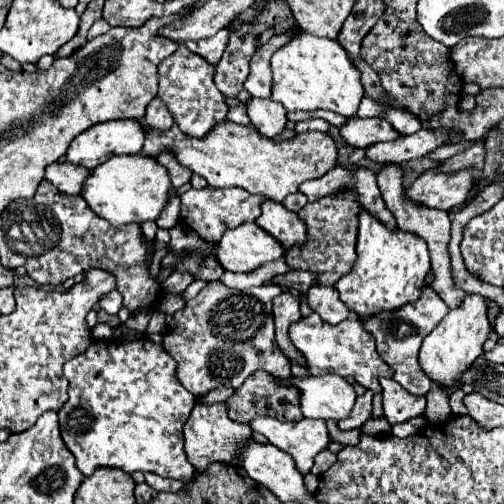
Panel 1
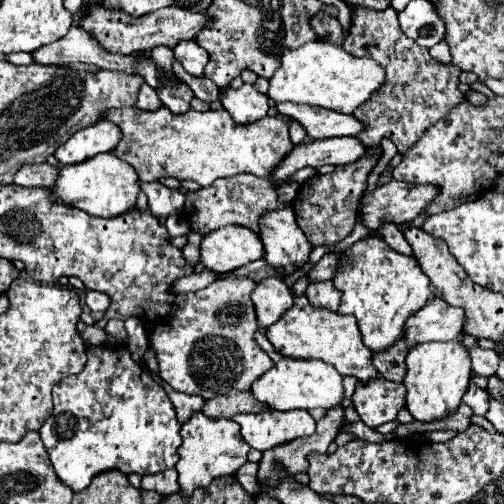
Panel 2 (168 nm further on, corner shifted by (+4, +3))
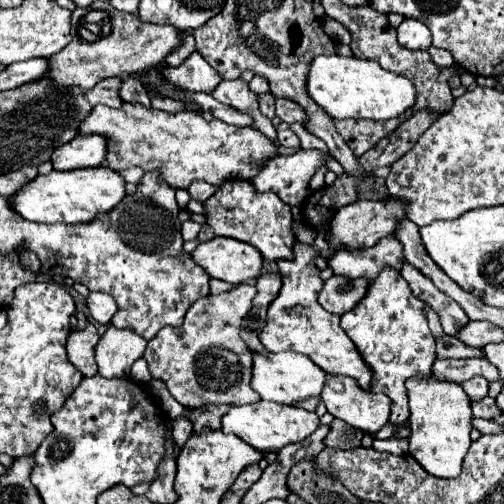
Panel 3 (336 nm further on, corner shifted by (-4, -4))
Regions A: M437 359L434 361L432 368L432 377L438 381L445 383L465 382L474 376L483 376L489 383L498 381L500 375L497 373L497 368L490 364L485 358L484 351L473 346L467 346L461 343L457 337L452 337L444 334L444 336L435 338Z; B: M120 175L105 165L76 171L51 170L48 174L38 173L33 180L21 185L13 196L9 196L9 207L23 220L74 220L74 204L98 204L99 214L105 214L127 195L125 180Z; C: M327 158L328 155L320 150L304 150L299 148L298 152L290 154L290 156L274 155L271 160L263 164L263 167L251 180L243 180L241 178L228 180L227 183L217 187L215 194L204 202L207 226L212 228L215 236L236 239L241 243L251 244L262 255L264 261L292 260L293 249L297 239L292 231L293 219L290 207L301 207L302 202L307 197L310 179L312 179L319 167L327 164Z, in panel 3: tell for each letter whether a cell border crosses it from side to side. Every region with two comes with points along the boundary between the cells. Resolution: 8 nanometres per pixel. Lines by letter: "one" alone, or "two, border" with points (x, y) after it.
A: two, border (484, 357), (471, 356), (437, 359)
B: one
C: two, border (249, 180), (249, 183), (256, 191), (271, 191), (290, 206)

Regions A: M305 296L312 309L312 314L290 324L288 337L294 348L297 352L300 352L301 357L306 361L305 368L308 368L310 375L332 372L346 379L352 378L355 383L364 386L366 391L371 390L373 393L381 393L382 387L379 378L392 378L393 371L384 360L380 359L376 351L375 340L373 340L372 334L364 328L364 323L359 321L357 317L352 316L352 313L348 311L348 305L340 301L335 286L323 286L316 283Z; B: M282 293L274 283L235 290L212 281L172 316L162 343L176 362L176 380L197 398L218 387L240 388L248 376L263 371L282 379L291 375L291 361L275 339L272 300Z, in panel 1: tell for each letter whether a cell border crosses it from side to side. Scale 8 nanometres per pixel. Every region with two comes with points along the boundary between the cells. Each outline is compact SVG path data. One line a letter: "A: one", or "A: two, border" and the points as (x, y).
A: two, border (312, 311), (328, 323), (333, 324), (345, 317), (351, 316)
B: one

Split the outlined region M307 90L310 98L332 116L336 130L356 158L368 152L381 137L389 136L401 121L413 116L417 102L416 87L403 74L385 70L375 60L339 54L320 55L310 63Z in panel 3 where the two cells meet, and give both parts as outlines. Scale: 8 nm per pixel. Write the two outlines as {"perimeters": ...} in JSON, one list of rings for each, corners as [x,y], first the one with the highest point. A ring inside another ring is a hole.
{"perimeters":[[[[339,54],[320,55],[310,63],[307,77],[308,95],[334,121],[344,119],[397,119],[415,109],[417,90],[409,78],[385,70],[379,62],[344,57]]],[[[413,110],[397,119],[370,120],[370,119],[344,119],[335,121],[335,128],[342,135],[346,144],[353,152],[353,156],[360,158],[376,144],[381,137],[389,136],[401,121],[413,116]]]]}

